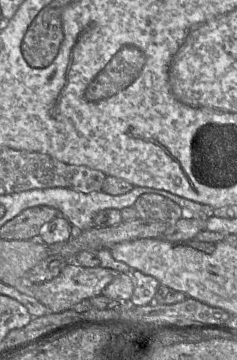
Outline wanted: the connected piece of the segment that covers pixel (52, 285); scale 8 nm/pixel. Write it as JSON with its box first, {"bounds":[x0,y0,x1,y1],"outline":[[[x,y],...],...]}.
{"bounds":[33,261,118,313],"outline":[[[69,261],[57,277],[33,284],[34,298],[53,313],[63,312],[82,300],[102,294],[118,273],[101,265],[83,267]]]}

